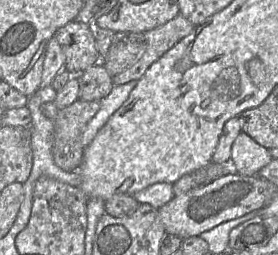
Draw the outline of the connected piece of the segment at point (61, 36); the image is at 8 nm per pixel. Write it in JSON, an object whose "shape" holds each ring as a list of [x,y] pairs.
{"shape":[[[70,21],[54,34],[65,55],[65,69],[78,74],[101,62],[89,23]]]}

